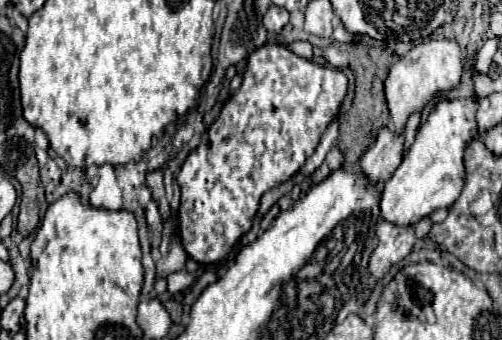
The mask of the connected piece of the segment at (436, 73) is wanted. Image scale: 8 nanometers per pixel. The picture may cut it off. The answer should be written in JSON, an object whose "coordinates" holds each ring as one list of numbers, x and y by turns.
{"coordinates":[[419,41,415,47,401,59,395,61,395,65,389,71,389,77,385,79,385,99,387,107,395,125,397,133,405,131,409,115,423,111,427,103,433,99,439,99,441,93,447,93,455,87,459,87,463,75,463,53,457,45,457,41]]}

